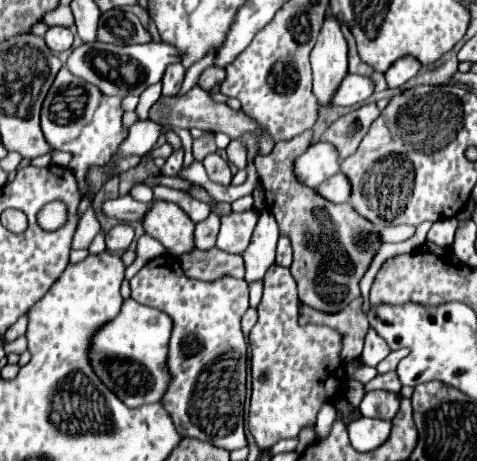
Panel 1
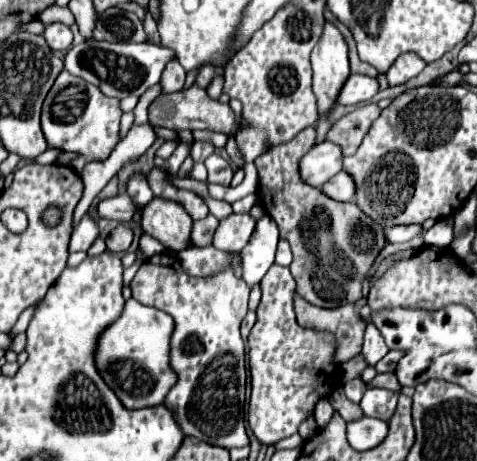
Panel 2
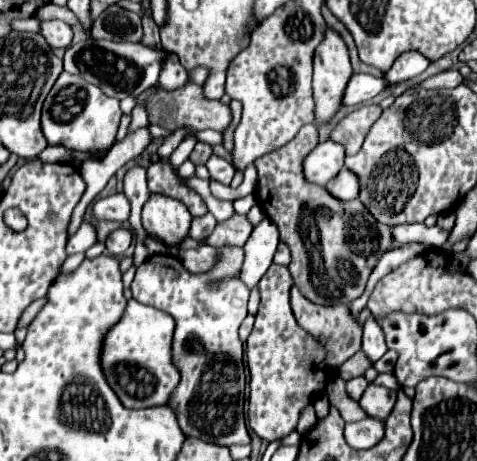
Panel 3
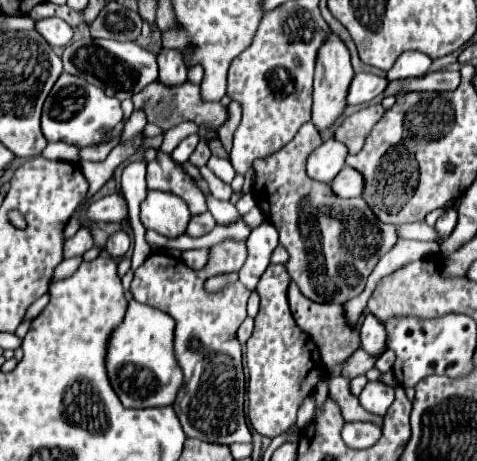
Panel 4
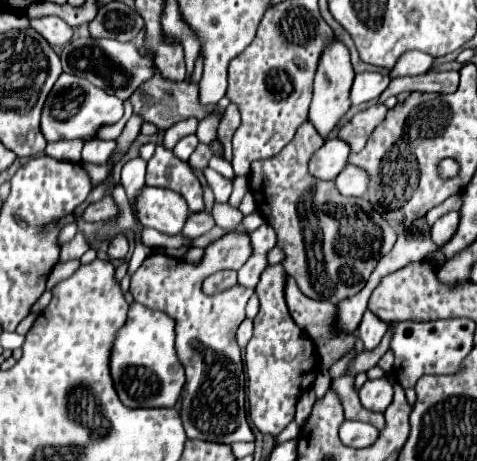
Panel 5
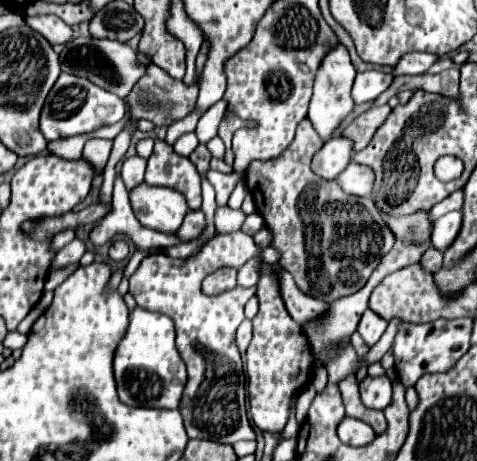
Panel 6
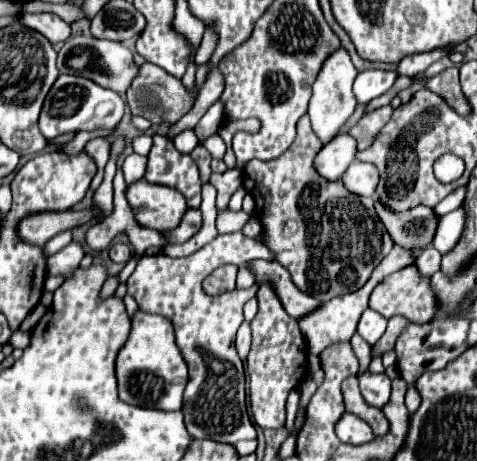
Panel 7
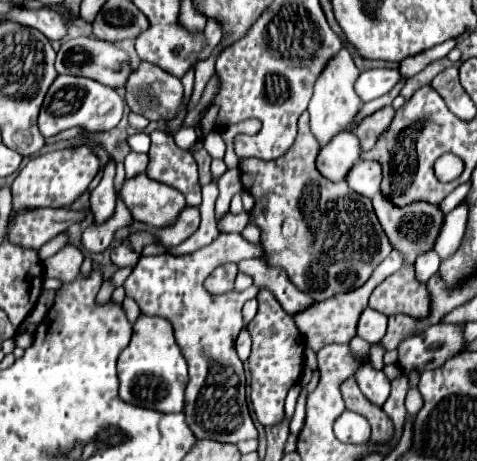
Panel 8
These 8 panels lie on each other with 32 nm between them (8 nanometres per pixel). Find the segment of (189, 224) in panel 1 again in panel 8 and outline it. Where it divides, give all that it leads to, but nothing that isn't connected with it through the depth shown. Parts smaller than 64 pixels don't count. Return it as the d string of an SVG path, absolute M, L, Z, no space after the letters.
M146 172L126 178L118 196L124 200L134 220L146 222L150 226L168 226L180 210L186 206L184 194L168 184L152 180Z

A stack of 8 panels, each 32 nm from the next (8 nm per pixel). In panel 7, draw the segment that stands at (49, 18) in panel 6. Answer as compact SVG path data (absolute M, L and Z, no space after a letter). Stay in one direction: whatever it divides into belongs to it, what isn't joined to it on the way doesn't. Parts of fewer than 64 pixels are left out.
M20 12L20 14L16 14L16 18L18 18L20 24L44 34L52 44L54 42L64 42L70 36L70 24L66 24L56 14L50 14L50 12L40 12L40 14Z

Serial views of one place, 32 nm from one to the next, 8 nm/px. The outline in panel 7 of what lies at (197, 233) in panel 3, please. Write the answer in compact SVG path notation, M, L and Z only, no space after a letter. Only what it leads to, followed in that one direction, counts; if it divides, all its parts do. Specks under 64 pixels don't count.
M188 208L180 220L180 224L168 232L162 232L162 236L166 238L168 244L182 244L186 242L188 238L192 238L198 228L202 224L202 216L200 216L200 210L194 210L194 208Z

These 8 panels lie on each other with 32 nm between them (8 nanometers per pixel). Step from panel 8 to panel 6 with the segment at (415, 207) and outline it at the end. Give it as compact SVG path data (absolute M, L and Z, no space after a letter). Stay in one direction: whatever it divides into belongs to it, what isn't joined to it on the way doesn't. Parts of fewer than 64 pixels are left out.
M416 210L414 214L408 214L408 216L390 216L390 214L382 212L382 216L384 216L390 232L396 236L396 240L400 240L404 244L430 242L434 222L430 220L428 210Z

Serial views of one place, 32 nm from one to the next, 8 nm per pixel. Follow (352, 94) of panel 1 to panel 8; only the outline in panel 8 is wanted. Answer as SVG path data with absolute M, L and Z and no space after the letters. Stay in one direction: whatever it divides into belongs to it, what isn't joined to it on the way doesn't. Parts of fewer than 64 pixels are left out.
M372 68L360 74L356 82L356 92L362 98L362 102L376 100L384 94L388 94L398 82L400 82L400 72L392 68Z

